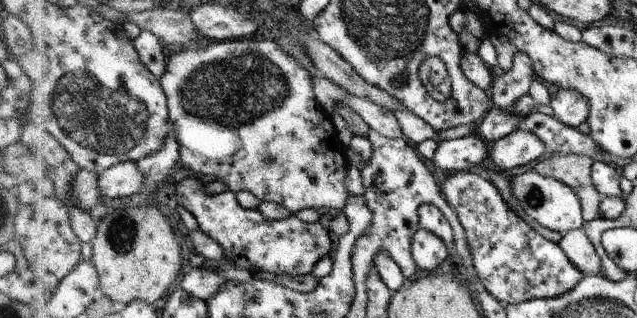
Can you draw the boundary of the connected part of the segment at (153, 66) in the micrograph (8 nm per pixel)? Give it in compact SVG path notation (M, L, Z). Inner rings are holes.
M142 31L135 40L136 47L140 52L142 61L156 74L156 77L162 79L168 71L170 54L168 49L164 48L164 41L151 31Z

